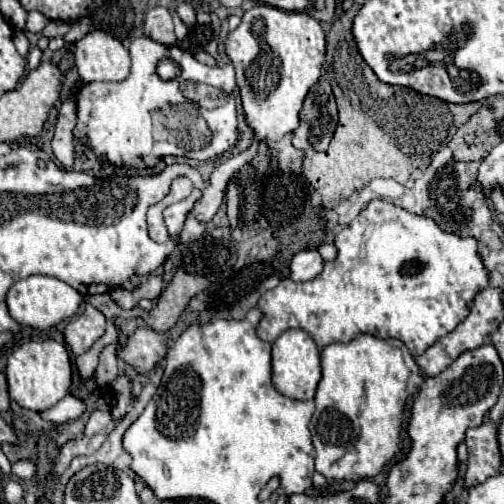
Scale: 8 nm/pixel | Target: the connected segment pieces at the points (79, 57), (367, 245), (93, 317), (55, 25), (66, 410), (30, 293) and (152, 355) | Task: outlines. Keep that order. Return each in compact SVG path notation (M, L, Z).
M91 27L75 41L75 67L85 83L121 81L129 75L129 51L107 31Z
M373 199L351 225L335 235L333 245L337 247L337 257L325 263L315 279L305 283L281 279L275 289L265 291L259 297L257 309L263 313L257 325L259 339L273 343L287 329L303 329L317 347L323 347L335 341L351 341L359 333L369 333L375 337L401 339L409 353L417 357L431 347L435 339L447 335L461 319L465 319L473 297L489 283L487 271L477 257L475 239L461 239L459 235L437 227L433 219L411 215L383 199Z
M85 302L83 314L79 317L73 317L65 331L65 343L69 345L73 355L81 355L83 351L87 351L95 339L99 339L105 331L105 317L103 313L99 313L93 305Z
M51 21L47 27L45 27L45 31L43 31L43 35L45 37L49 37L49 39L53 39L53 37L63 37L67 31L71 29L71 25L69 23L65 23L65 21Z
M67 395L65 399L61 399L57 405L53 405L49 411L41 411L39 415L45 419L45 421L53 421L53 423L67 423L67 421L73 421L77 419L79 415L83 415L85 411L85 405L81 399L73 397L73 395Z
M31 275L31 277L19 279L11 285L11 289L7 293L7 307L9 307L11 317L15 321L19 321L21 325L29 325L29 327L37 327L37 329L49 329L49 327L61 323L63 319L71 317L79 309L81 301L83 301L81 293L77 293L67 283L63 283L55 277L47 277L47 275Z
M135 327L135 331L129 335L127 345L123 345L117 351L117 357L125 361L135 373L147 375L159 361L165 357L165 339L153 331L151 327Z

